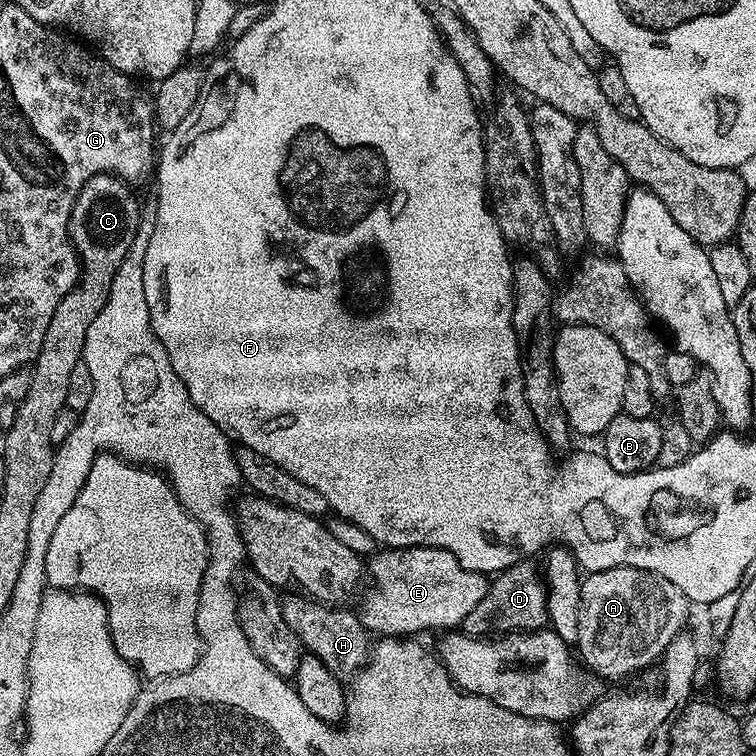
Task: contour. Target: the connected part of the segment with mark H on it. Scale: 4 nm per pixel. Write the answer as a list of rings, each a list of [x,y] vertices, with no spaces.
[[[285,595],[280,602],[286,626],[294,630],[301,645],[311,655],[318,657],[328,669],[341,678],[352,678],[370,659],[370,633],[355,611],[347,612],[344,606],[329,606],[303,595]]]

